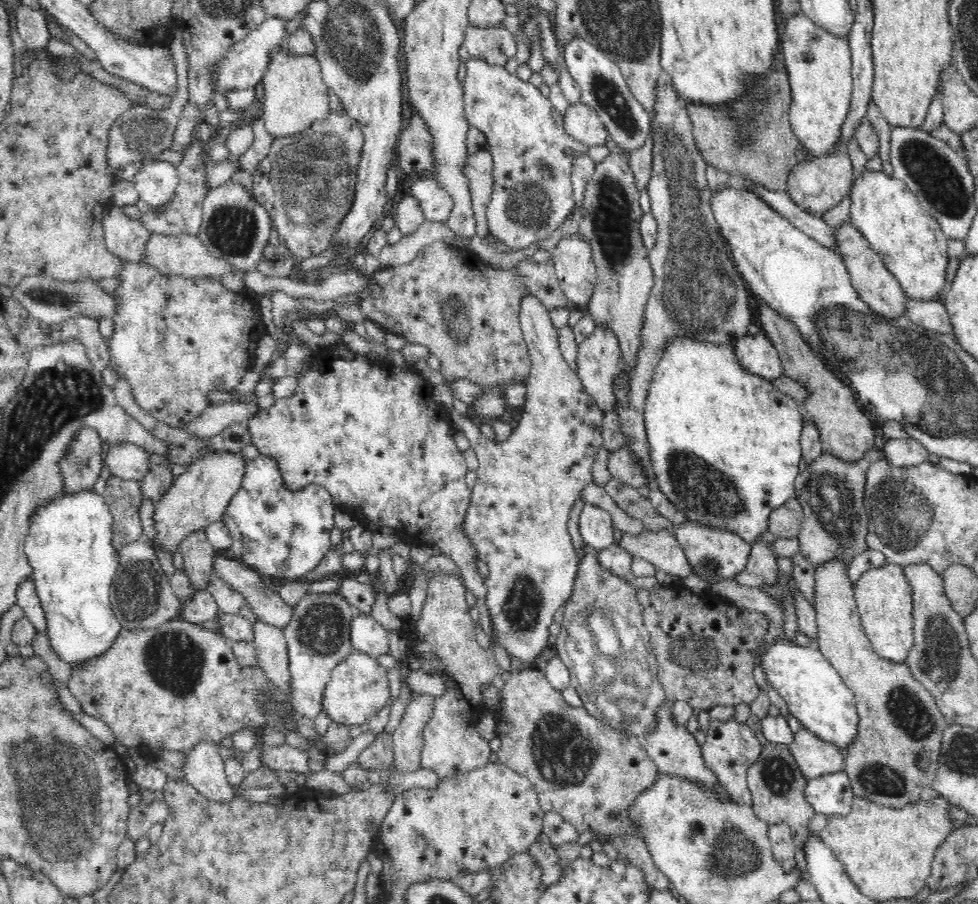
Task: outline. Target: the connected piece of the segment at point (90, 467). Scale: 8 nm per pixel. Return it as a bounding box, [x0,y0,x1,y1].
[56,426,104,496]

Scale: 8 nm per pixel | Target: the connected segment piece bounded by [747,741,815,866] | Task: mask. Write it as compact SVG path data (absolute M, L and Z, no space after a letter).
M763 743L760 758L748 768L747 781L753 798L753 810L756 816L767 825L784 821L791 830L792 843L794 844L794 861L800 866L807 865L805 845L809 840L808 820L815 814L815 810L806 800L805 788L808 778L802 774L795 758L789 751L789 745L778 743Z

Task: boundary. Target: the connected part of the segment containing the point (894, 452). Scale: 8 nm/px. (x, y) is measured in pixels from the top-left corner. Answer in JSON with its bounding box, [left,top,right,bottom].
[882,438,929,467]

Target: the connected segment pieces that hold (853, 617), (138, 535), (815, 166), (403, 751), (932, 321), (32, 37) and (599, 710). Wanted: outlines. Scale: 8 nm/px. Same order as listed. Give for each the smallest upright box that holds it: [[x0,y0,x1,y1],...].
[[813,562,949,809],[103,480,144,550],[786,150,855,217],[392,696,431,772],[901,297,952,334],[13,4,50,53],[555,545,664,737]]

